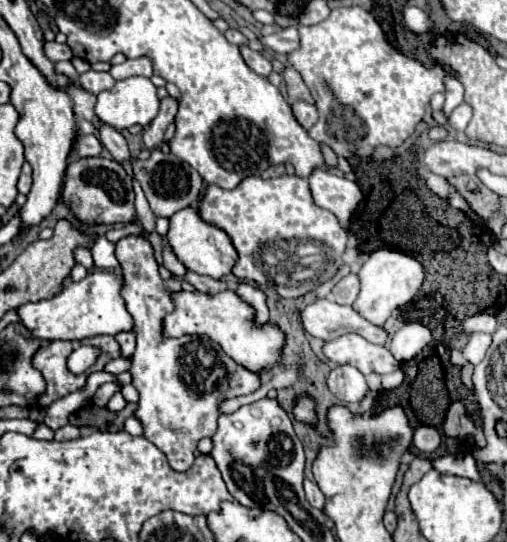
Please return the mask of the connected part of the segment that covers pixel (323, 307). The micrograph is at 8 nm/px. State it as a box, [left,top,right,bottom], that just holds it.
[302,298,388,344]

